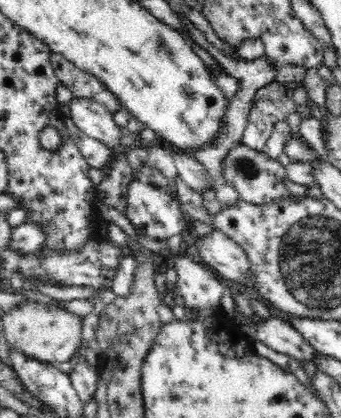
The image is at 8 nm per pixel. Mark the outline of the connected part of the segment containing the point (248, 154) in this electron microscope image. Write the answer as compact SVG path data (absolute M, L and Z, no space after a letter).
M245 144L233 145L227 156L222 160L223 176L225 180L240 192L243 201L257 206L269 206L271 203L284 202L292 199L289 190L285 186L288 178L286 167L283 167L277 159L273 160L262 152L249 148Z

